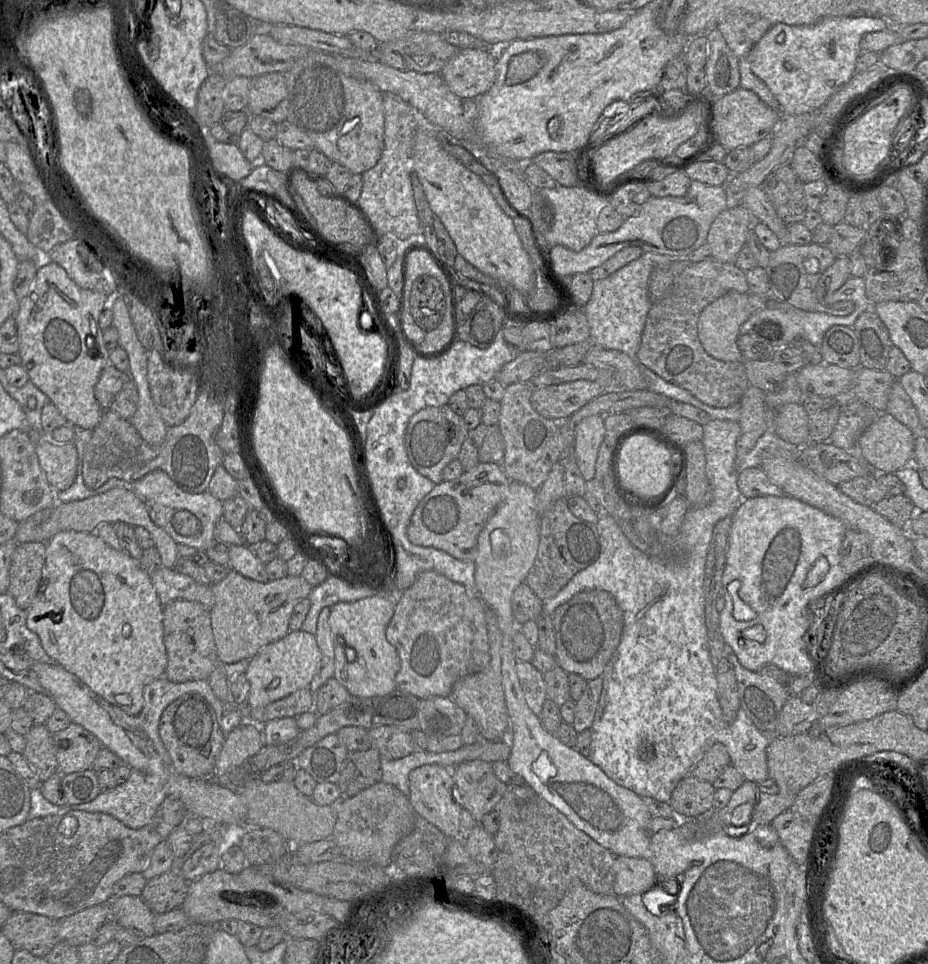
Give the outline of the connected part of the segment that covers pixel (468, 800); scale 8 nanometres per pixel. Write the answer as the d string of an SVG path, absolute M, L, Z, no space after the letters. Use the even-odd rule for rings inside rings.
M483 760L464 761L450 769L460 806L480 823L487 813L494 810L507 785L496 777L491 763Z

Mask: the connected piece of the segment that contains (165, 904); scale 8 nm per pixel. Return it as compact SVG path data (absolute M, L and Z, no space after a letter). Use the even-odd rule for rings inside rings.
M168 871L147 881L141 897L155 914L181 907L189 888L178 871Z

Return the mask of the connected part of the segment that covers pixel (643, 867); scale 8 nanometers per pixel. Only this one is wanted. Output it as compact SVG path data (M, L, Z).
M616 856L613 871L617 897L644 893L657 883L657 874L649 859Z

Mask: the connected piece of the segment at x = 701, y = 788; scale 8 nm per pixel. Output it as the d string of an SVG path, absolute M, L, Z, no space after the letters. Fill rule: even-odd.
M692 775L683 778L672 792L671 818L697 817L713 810L715 788L712 783L699 780Z

